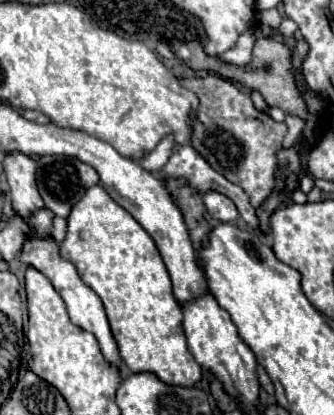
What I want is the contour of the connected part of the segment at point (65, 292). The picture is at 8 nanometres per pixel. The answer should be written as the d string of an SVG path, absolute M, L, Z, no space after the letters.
M28 239L24 243L24 249L22 249L22 263L38 269L40 273L44 273L50 283L54 285L54 289L60 293L60 297L66 301L66 309L68 309L68 315L70 315L70 321L74 325L78 325L80 329L84 331L90 331L98 345L100 345L100 351L104 355L104 359L122 369L122 359L120 359L120 353L118 353L118 345L116 345L116 339L112 337L112 331L110 331L110 325L108 325L108 317L106 317L106 311L104 311L104 305L102 305L102 299L88 287L80 281L78 273L76 273L76 267L70 263L70 261L64 261L58 253L58 243L54 239Z

